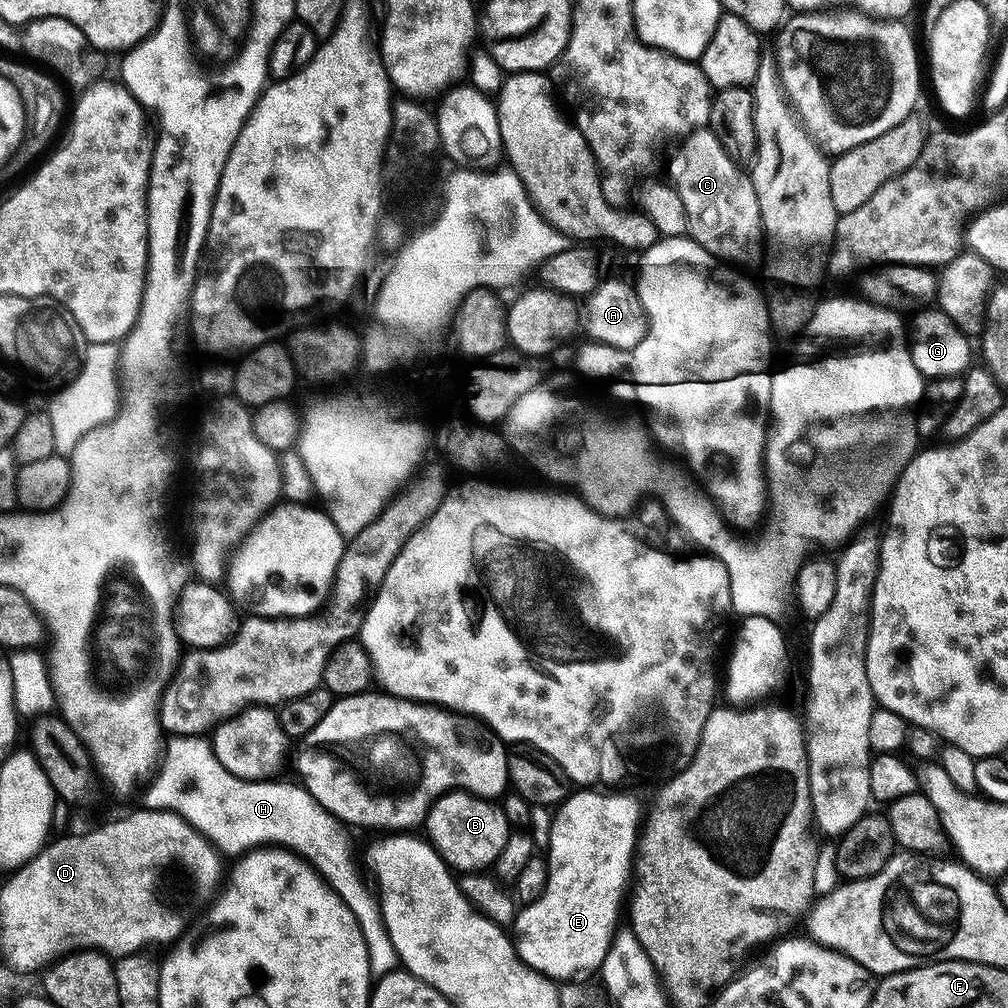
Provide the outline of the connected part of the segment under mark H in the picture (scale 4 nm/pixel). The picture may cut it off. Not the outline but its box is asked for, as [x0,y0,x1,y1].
[142,736,399,979]

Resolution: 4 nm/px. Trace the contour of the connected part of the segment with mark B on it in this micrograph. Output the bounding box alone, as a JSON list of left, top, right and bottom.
[427,790,510,874]

